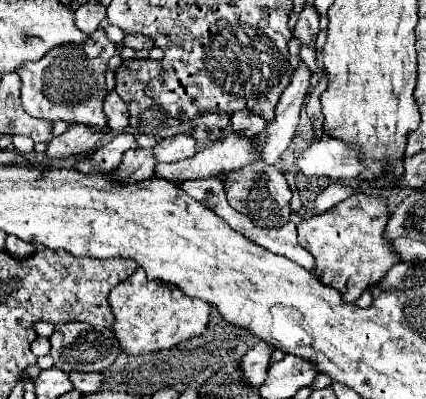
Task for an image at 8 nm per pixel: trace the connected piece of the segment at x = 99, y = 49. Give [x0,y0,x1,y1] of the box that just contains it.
[16,29,116,131]

